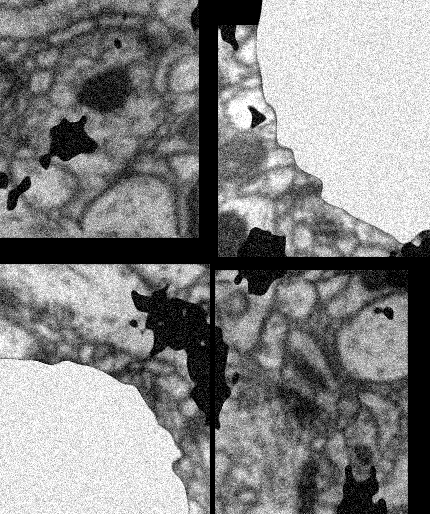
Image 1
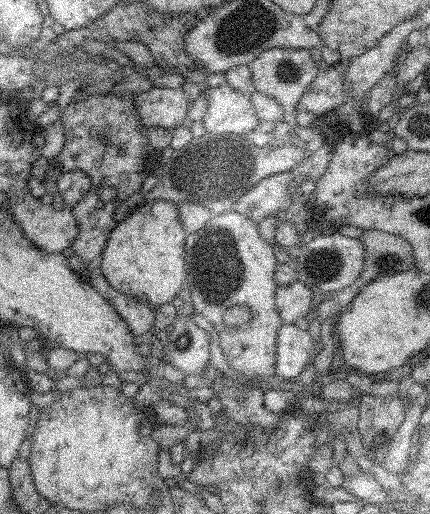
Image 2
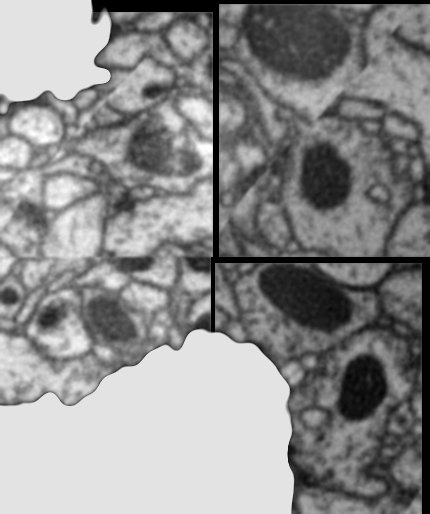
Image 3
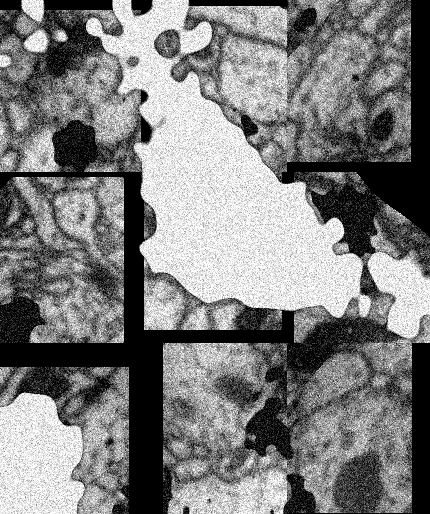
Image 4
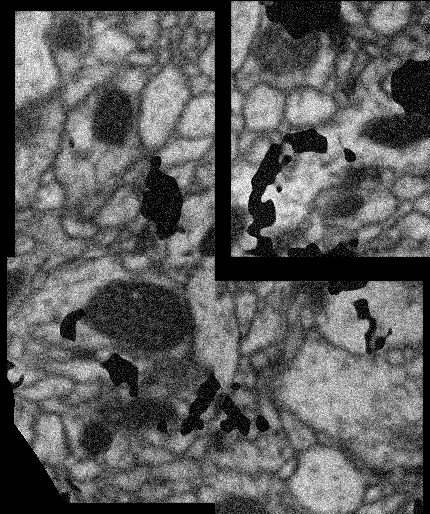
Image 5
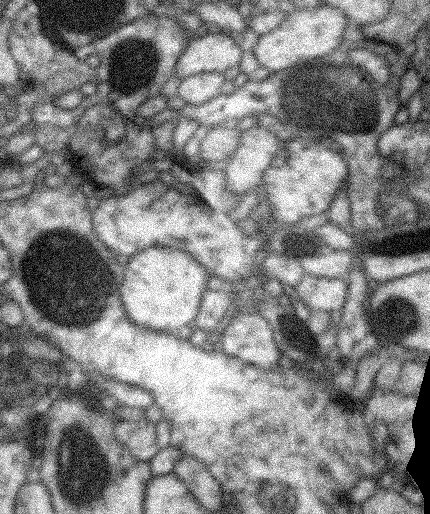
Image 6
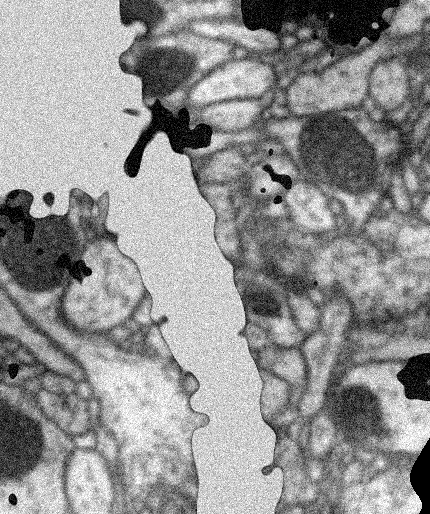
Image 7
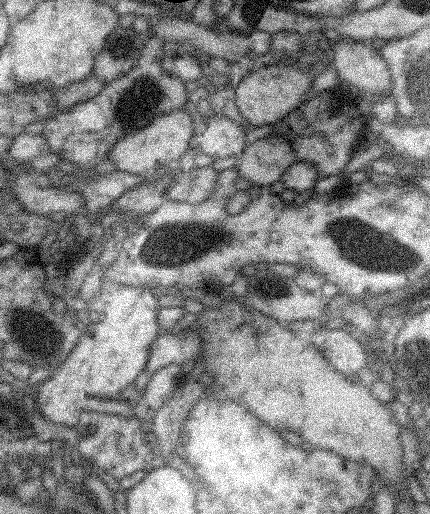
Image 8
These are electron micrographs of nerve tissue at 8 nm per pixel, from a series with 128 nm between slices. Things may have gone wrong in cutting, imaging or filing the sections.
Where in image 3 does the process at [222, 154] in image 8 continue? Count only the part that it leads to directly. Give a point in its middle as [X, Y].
[14, 153]

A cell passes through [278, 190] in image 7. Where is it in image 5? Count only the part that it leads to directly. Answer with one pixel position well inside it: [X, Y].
[265, 109]

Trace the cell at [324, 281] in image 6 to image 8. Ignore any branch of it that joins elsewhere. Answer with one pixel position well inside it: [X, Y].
[346, 354]

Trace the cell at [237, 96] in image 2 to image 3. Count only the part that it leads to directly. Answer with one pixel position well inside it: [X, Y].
[41, 125]

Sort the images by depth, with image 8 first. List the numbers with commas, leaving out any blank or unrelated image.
8, 5, 7, 6, 3, 4, 1, 2

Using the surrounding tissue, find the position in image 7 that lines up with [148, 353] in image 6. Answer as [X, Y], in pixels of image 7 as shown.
[86, 337]

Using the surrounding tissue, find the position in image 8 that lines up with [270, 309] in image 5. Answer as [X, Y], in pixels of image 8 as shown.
[203, 331]

